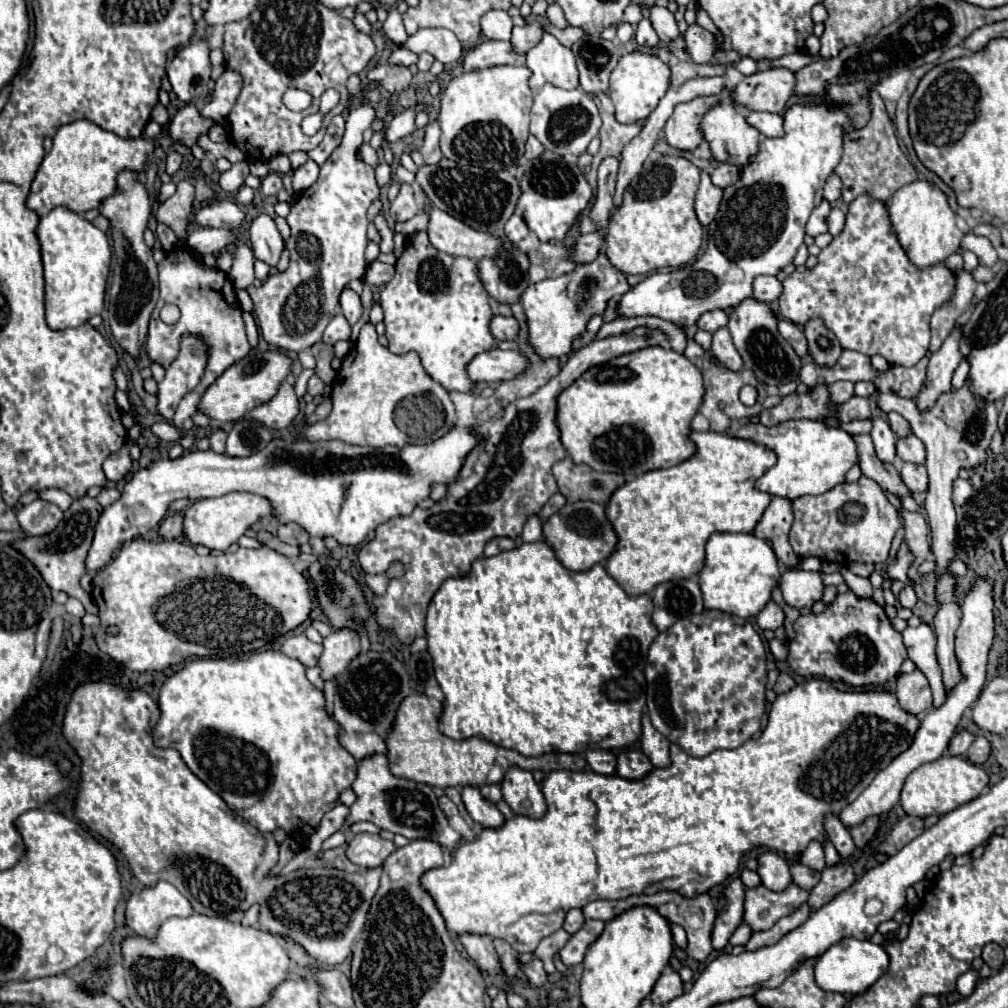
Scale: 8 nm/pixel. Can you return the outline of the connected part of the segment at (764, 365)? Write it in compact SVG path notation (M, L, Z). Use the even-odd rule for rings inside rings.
M756 298L742 300L730 314L728 330L732 334L738 354L744 360L746 370L752 370L762 384L774 388L786 382L800 382L798 376L802 368L802 358L794 352L794 348L778 332L778 318L768 304L758 302Z

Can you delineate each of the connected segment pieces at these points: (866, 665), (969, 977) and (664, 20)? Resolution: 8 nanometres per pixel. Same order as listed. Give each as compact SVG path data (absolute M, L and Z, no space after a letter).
M852 590L838 594L828 610L822 614L800 616L794 622L796 640L790 642L788 664L804 678L842 680L852 686L886 684L900 674L906 658L906 646L900 632L896 632L882 610L872 598L858 598Z
M968 970L968 972L964 972L960 978L958 978L958 992L962 994L962 996L970 996L972 992L974 992L974 988L976 988L976 982L978 982L978 970Z
M652 6L650 8L650 22L656 30L656 34L660 36L662 42L674 42L678 36L680 36L680 30L676 26L676 20L674 20L674 14L668 12L668 8L658 8L658 6Z

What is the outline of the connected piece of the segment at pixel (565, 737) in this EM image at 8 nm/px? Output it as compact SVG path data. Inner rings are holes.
M544 540L534 544L522 544L520 548L500 552L492 558L480 558L472 564L472 570L464 578L450 578L446 580L438 592L434 594L428 606L426 618L426 634L428 634L428 652L434 658L434 672L436 680L446 694L444 712L440 718L442 734L464 740L472 736L480 736L490 740L502 748L510 748L520 752L522 756L542 756L548 752L568 752L568 754L584 754L586 750L622 750L634 744L640 738L640 718L646 704L646 654L652 640L658 636L656 626L652 624L652 598L638 596L630 598L614 578L606 572L602 564L586 572L572 572L560 564L552 546Z

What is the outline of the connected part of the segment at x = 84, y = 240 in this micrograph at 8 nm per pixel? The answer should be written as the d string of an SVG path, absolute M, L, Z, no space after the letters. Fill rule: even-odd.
M58 206L40 218L38 240L46 278L46 324L52 330L66 330L100 314L104 310L106 280L112 260L108 236L78 212Z

